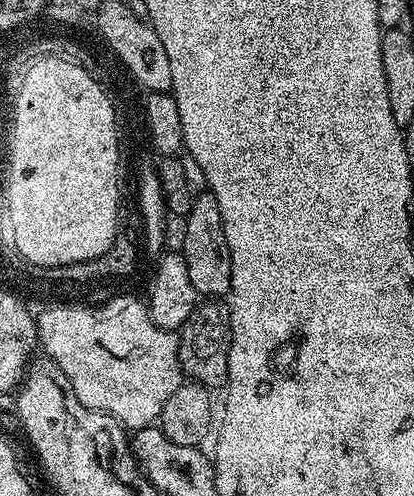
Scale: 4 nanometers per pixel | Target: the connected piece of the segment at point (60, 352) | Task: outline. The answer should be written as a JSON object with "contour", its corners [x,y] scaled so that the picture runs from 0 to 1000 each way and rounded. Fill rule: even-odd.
{"contour":[[[292,597],[287,607],[278,609],[278,617],[268,617],[268,625],[242,625],[234,613],[217,613],[217,617],[114,617],[97,633],[89,633],[85,661],[89,690],[99,706],[104,698],[101,712],[133,728],[138,742],[147,742],[147,750],[157,750],[171,776],[171,788],[181,792],[186,806],[196,806],[196,815],[205,815],[205,823],[242,827],[249,835],[268,837],[271,843],[285,847],[290,859],[309,869],[343,867],[350,859],[382,853],[389,823],[399,823],[399,806],[408,806],[408,798],[418,798],[418,790],[428,790],[428,782],[444,776],[447,756],[432,732],[430,671],[420,665],[386,665],[382,657],[374,657],[353,615],[331,601]]]}

